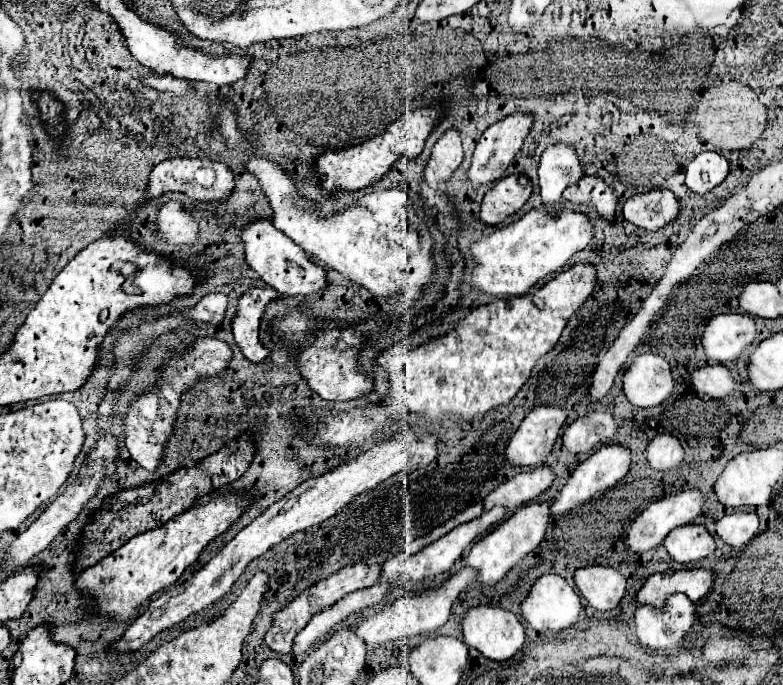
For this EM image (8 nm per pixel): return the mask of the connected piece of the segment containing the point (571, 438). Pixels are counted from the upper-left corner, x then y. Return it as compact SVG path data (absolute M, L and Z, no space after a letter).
M592 411L586 413L584 417L578 417L566 427L562 443L570 453L580 455L610 443L614 435L616 435L614 417L606 411Z

